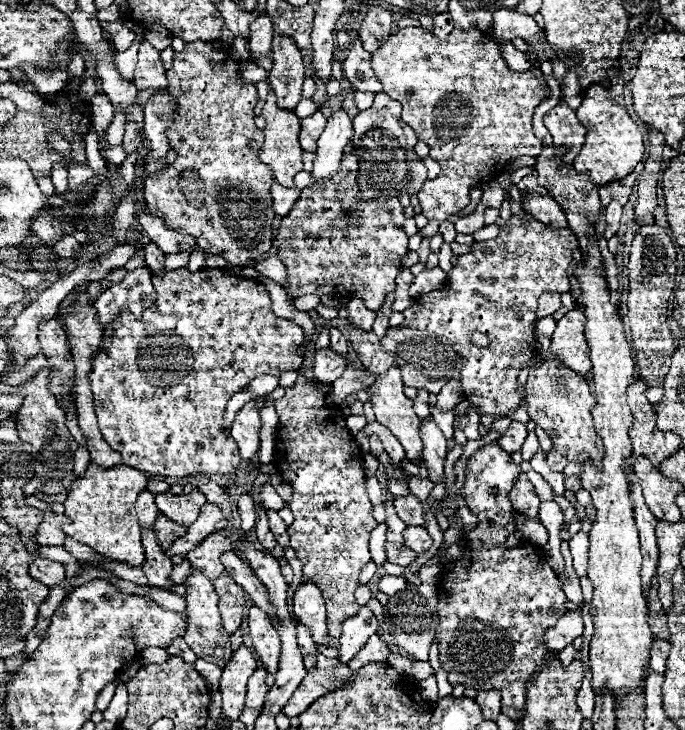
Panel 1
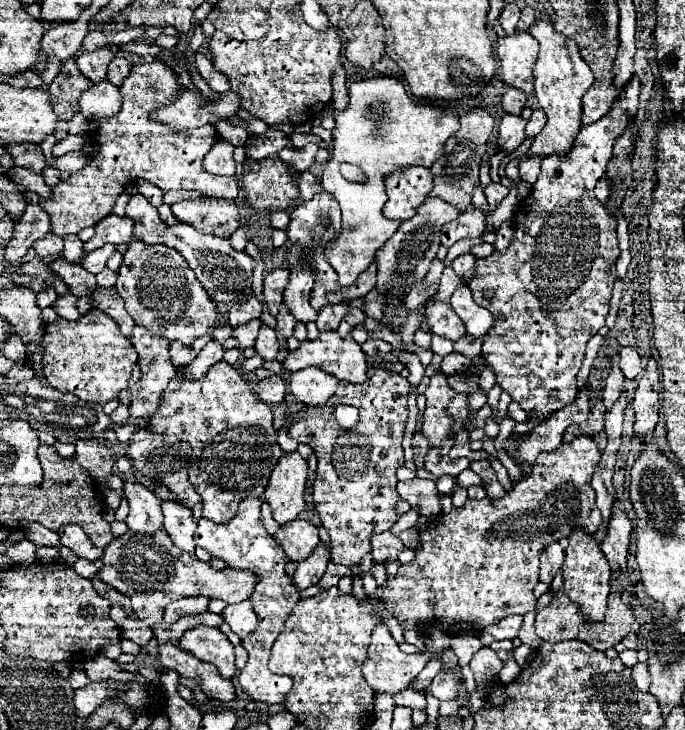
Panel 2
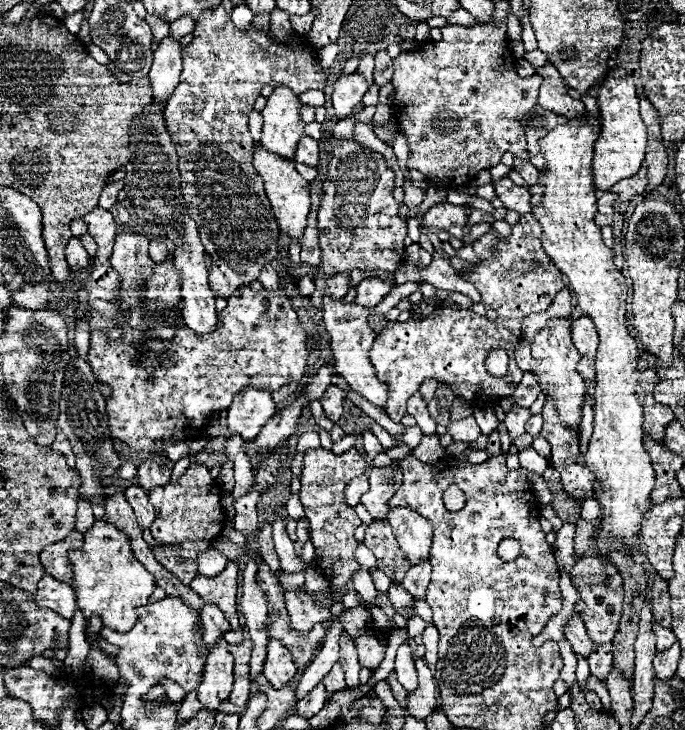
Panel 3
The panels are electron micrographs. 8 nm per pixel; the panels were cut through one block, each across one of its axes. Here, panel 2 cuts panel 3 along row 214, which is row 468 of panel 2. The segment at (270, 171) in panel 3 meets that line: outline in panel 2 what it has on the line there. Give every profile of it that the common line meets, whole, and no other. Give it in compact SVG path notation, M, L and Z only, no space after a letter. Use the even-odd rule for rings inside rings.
M298 452L282 454L278 466L272 470L262 500L270 504L272 516L280 526L296 520L304 510L306 474L306 460Z

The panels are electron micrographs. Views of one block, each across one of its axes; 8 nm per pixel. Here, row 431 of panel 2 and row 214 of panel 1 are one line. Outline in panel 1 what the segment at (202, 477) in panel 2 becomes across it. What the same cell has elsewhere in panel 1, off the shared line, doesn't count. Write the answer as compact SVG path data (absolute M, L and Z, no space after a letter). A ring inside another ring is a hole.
M190 42L186 44L186 48L182 52L176 52L174 54L174 62L172 62L172 68L166 70L166 76L168 76L168 92L174 96L176 100L176 112L172 114L172 126L168 128L168 140L170 140L170 146L178 152L178 158L176 162L172 162L166 170L160 170L158 174L152 174L146 178L146 190L144 190L144 200L146 200L146 206L148 210L162 218L166 222L166 226L170 230L176 230L176 232L186 232L186 234L192 234L198 242L198 246L210 254L216 254L216 256L222 256L224 260L232 262L234 266L244 266L248 264L250 260L260 260L266 256L266 252L272 248L272 220L274 220L274 210L272 210L272 196L270 196L270 182L272 182L272 170L270 166L266 166L264 162L260 162L258 158L258 150L262 148L262 142L264 142L264 134L262 130L258 130L254 126L254 106L258 102L258 96L256 96L256 86L254 84L238 84L238 60L230 54L228 48L214 48L210 42Z

